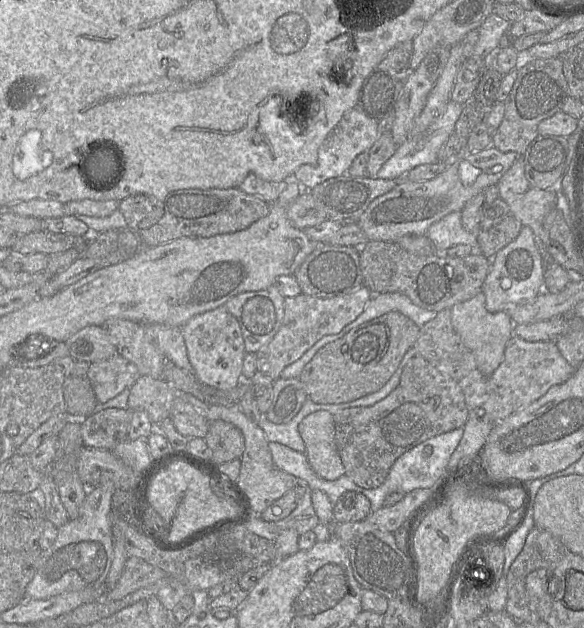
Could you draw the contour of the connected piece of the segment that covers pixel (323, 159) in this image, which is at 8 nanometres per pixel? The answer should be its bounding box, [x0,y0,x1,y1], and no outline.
[293,108,379,189]

